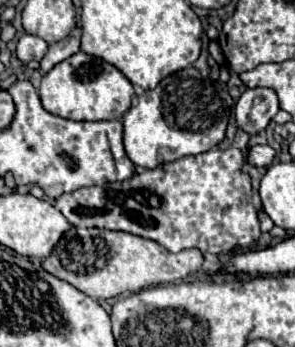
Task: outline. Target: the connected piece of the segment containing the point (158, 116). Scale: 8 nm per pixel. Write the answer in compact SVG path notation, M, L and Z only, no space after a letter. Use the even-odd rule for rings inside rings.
M185 67L165 77L155 89L135 99L123 115L123 144L127 157L143 169L155 169L185 155L197 155L215 147L227 129L233 99L219 81L203 79L195 67Z

